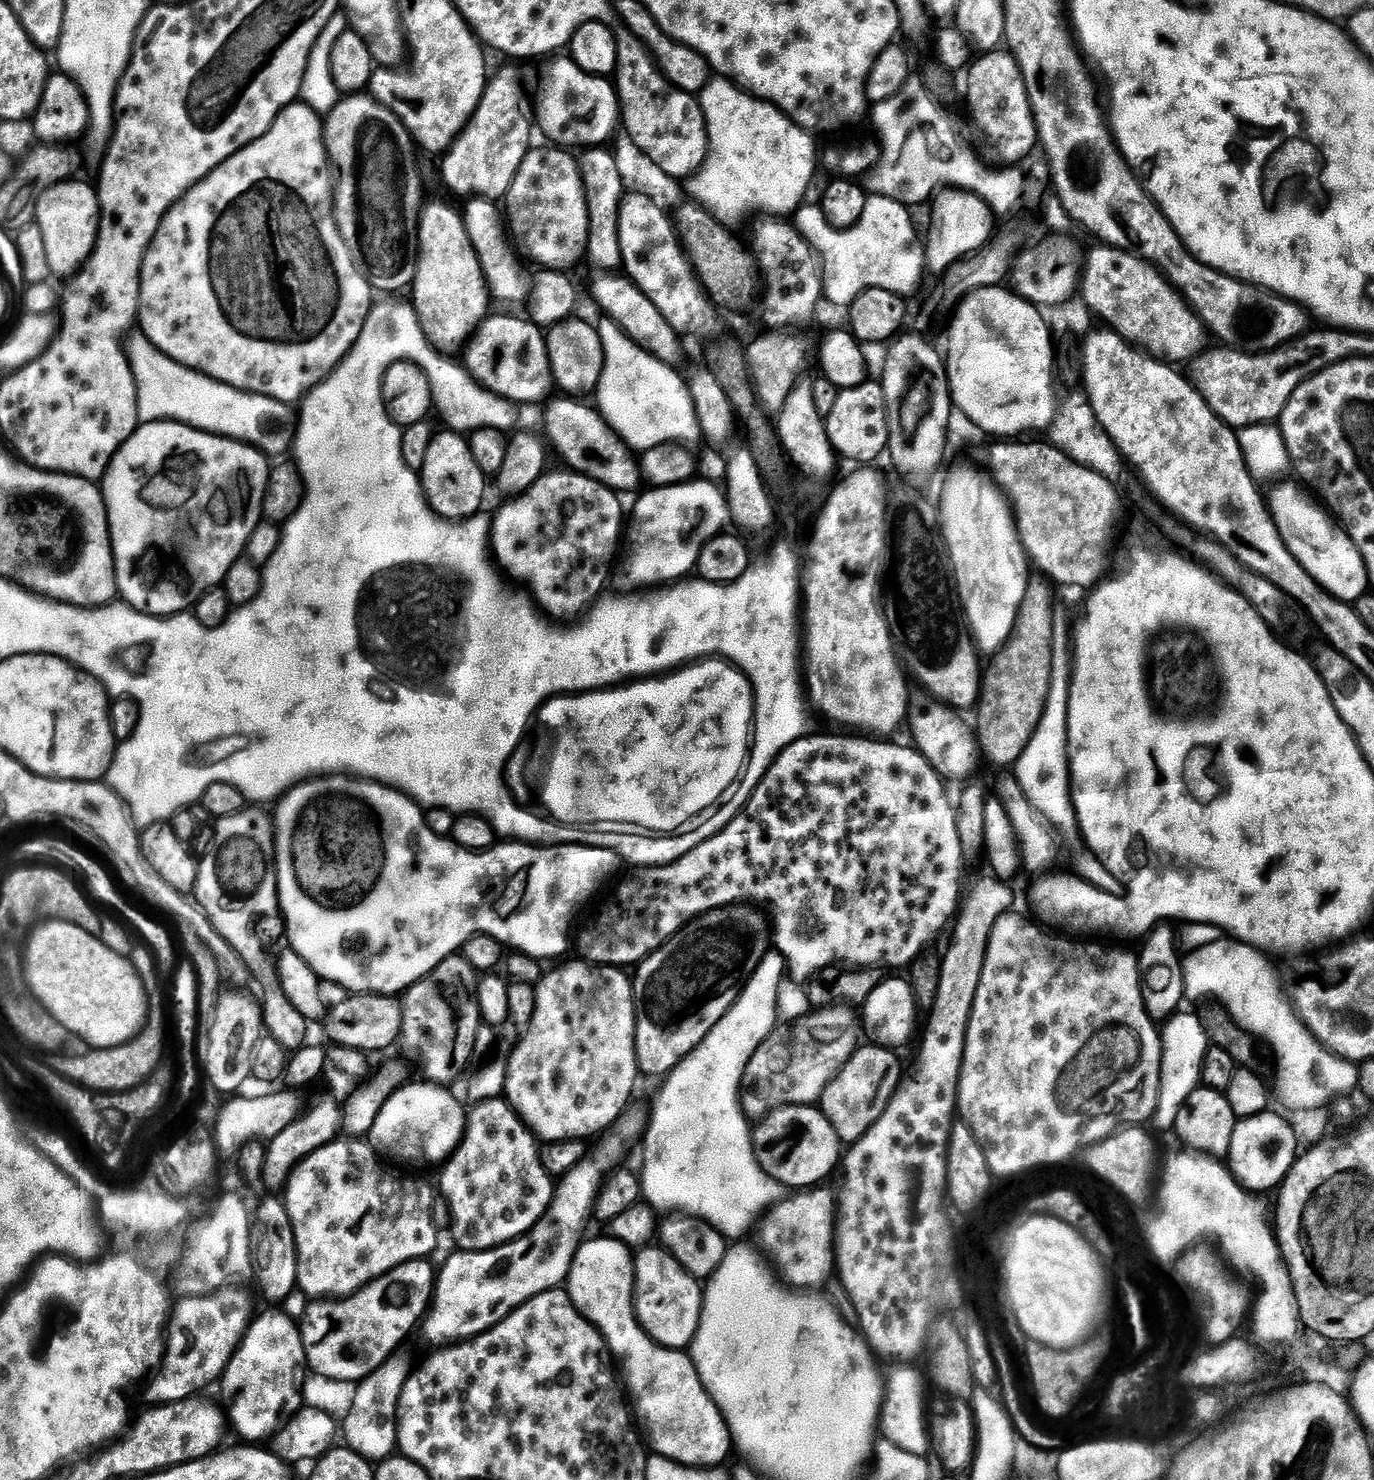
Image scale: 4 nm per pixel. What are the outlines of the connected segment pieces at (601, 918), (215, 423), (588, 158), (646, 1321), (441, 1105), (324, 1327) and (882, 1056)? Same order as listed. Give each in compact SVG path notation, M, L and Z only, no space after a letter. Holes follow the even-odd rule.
M690 850L681 860L674 860L670 864L644 866L632 872L634 873L617 888L613 902L601 908L594 924L588 925L580 934L577 933L577 955L585 963L619 968L629 967L628 964L639 965L641 960L648 959L685 924L704 915L700 908L700 892L688 892L692 876L696 876L696 888L700 888L700 852Z
M133 331L131 336L132 341L127 341L126 351L128 359L132 361L132 371L136 374L136 387L142 393L145 417L153 421L170 420L177 424L189 424L200 432L240 440L259 448L269 458L280 456L287 448L289 451L293 447L298 427L298 416L293 405L283 404L281 400L269 396L239 392L228 384L212 380L203 372L195 372L193 368L171 360L165 352L159 352L143 331Z
M588 150L579 157L580 174L584 177L584 194L588 197L588 251L587 259L600 268L617 269L620 256L620 205L626 195L622 174L615 155L608 150Z
M649 1246L635 1253L636 1318L644 1331L664 1348L684 1350L702 1327L704 1293L701 1281L685 1270L663 1247Z
M405 1083L382 1106L378 1122L374 1122L370 1133L370 1143L377 1153L385 1157L397 1156L400 1160L420 1159L439 1165L459 1148L466 1127L466 1108L456 1101L455 1094L448 1092L452 1090L447 1087L423 1083Z
M431 1259L411 1260L385 1276L372 1280L365 1288L343 1298L320 1298L304 1312L302 1319L302 1335L304 1353L308 1359L307 1367L317 1376L326 1379L349 1380L359 1382L369 1379L388 1359L392 1351L411 1334L416 1323L429 1311L434 1299L434 1285L438 1279L437 1269L432 1269Z
M884 1046L871 1047L857 1048L851 1059L835 1073L834 1079L818 1101L824 1115L834 1126L838 1138L848 1146L862 1139L875 1126L880 1115L888 1109L888 1104L899 1090L902 1077L905 1075L899 1058L892 1053L895 1051ZM860 1084L865 1084L865 1088Z

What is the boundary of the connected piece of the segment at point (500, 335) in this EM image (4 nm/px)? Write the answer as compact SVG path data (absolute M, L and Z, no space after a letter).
M512 316L489 317L484 324L480 341L468 352L465 362L467 371L477 383L483 385L488 391L511 400L515 404L530 404L542 398L542 384L540 372L536 368L530 369L524 362L524 352L528 352L538 366L545 367L548 361L547 339L541 327L531 320L514 318Z

